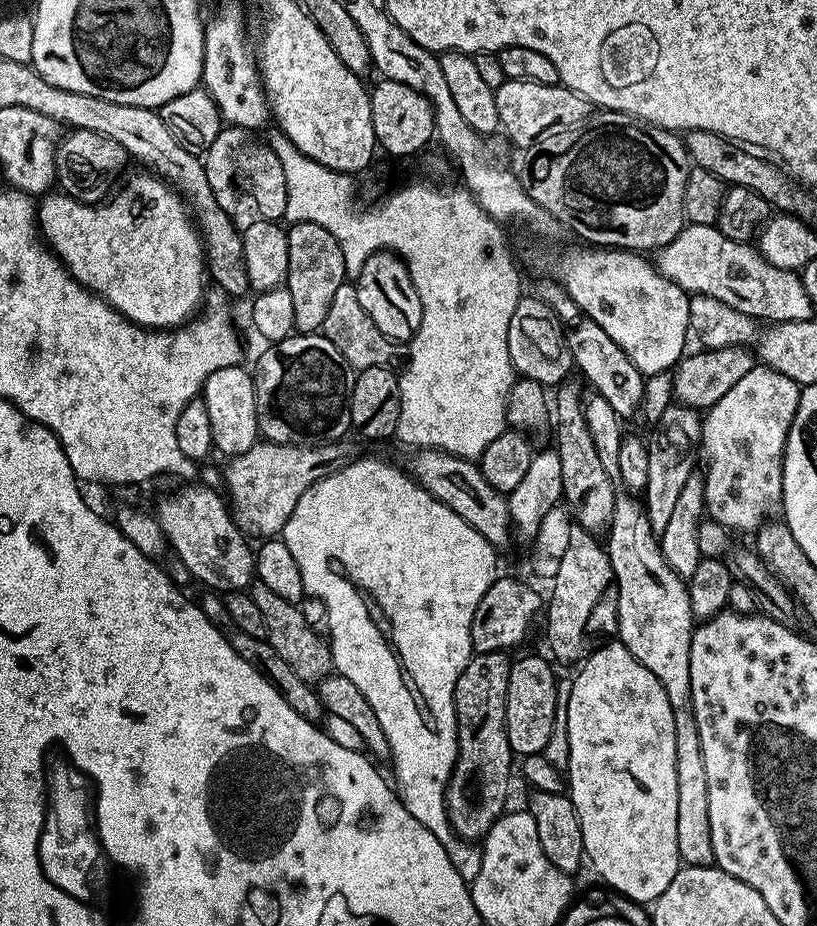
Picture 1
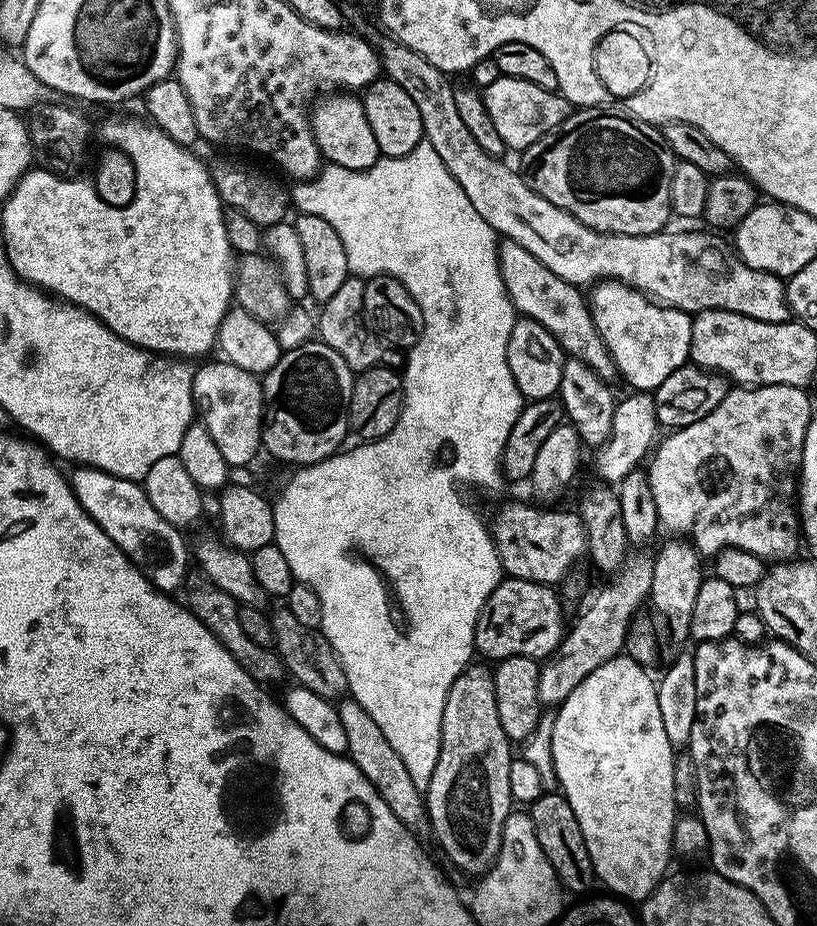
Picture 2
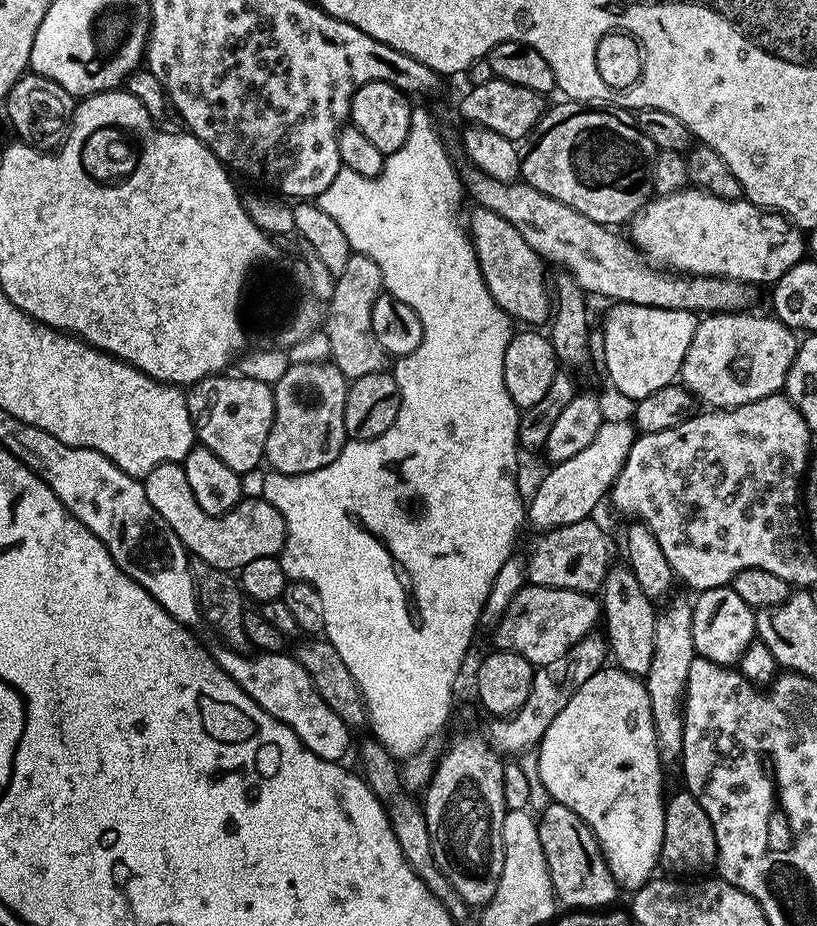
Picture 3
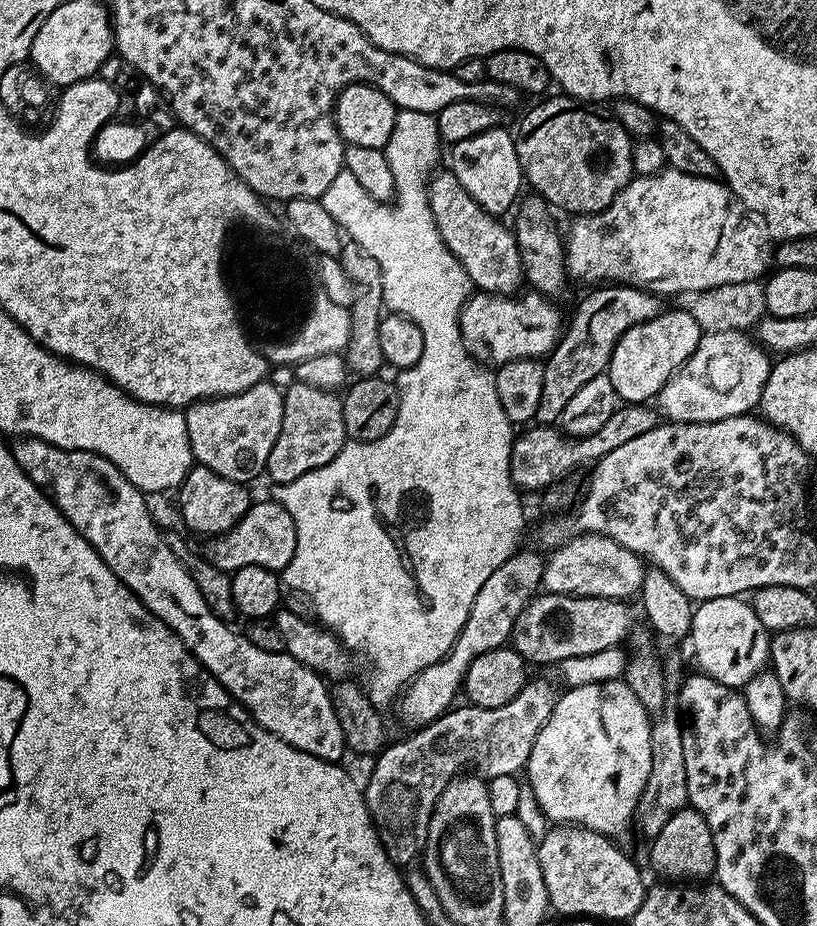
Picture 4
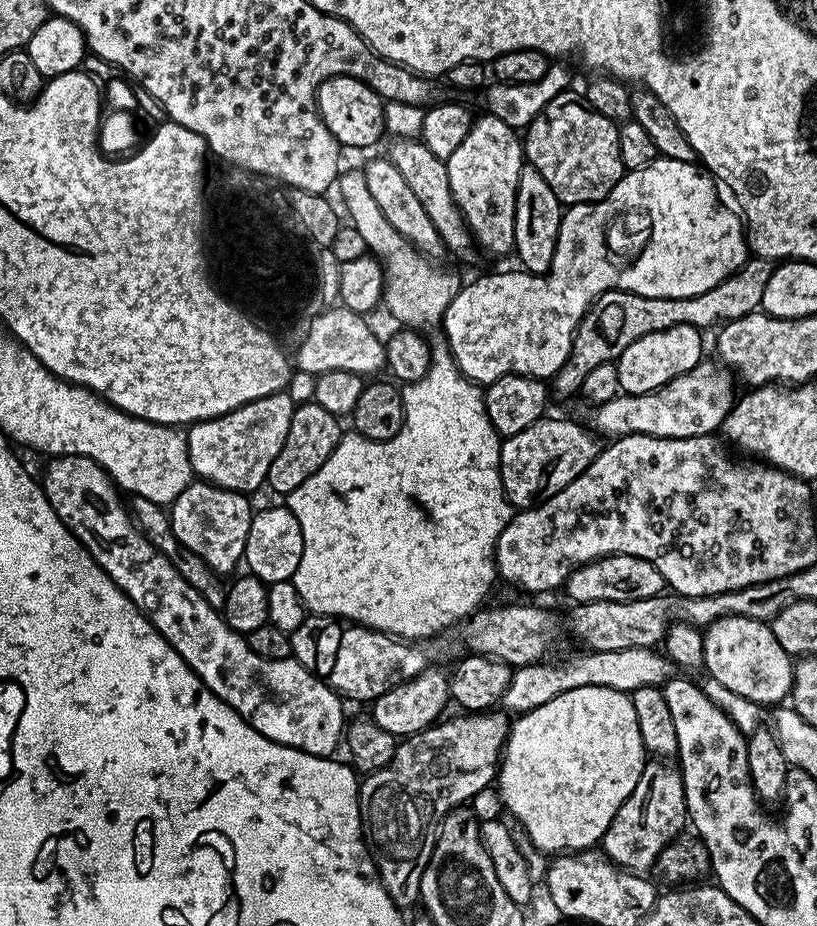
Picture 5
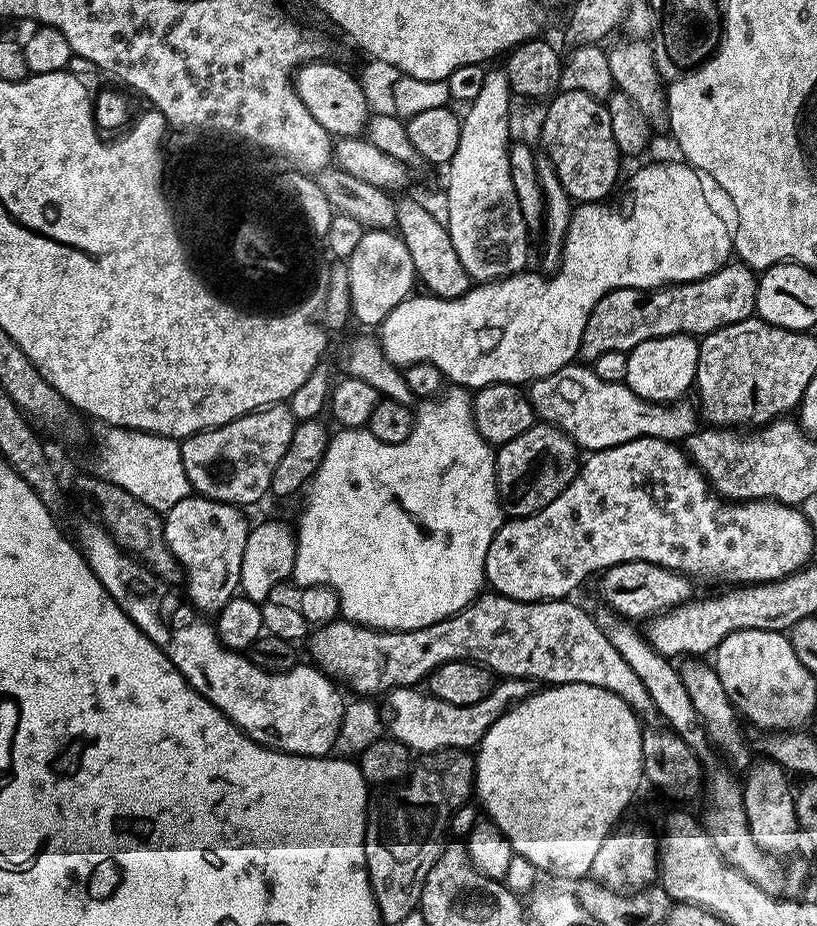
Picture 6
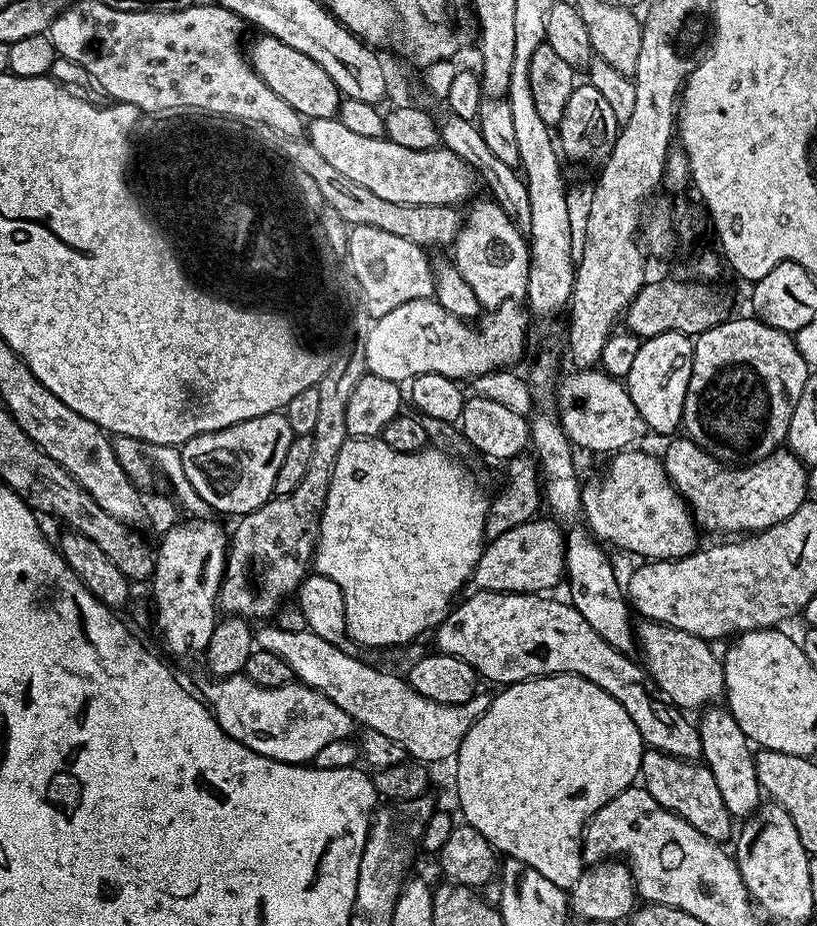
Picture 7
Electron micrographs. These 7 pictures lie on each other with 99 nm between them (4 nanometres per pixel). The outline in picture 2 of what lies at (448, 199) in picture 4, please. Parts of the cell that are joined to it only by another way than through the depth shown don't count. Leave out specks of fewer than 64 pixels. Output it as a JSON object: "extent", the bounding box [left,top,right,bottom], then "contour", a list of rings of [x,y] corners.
{"extent":[500,239,617,382],"contour":[[[501,239],[500,245],[500,273],[502,282],[506,286],[506,294],[512,300],[517,313],[521,317],[538,322],[554,334],[554,338],[560,347],[571,357],[580,359],[590,366],[601,379],[612,382],[617,379],[616,363],[598,330],[592,321],[592,309],[577,285],[566,282],[566,278],[558,278],[554,270],[542,266],[530,250],[518,246],[518,242]]]}

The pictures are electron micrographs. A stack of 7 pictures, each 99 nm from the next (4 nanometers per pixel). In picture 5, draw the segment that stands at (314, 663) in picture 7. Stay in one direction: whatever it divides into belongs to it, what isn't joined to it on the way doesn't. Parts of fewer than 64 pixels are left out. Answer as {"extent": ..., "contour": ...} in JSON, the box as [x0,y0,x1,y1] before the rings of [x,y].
{"extent":[501,647,681,714],"contour":[[[630,647],[620,651],[588,650],[581,653],[562,662],[543,660],[536,664],[519,665],[513,671],[510,686],[501,700],[501,707],[512,714],[523,714],[552,701],[558,694],[581,689],[582,686],[606,686],[608,689],[630,694],[642,686],[662,686],[677,679],[681,673],[681,668],[674,661],[653,648]]]}

